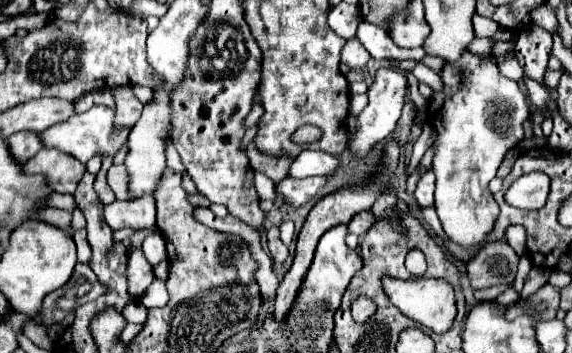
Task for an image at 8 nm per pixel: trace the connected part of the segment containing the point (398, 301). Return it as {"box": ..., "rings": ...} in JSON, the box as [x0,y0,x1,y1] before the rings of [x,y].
{"box":[382,276,456,334],"rings":[[[382,276],[382,285],[392,304],[398,306],[406,316],[416,320],[416,324],[426,326],[436,334],[444,334],[452,328],[452,322],[456,318],[456,298],[454,298],[454,290],[448,282],[434,280],[434,278],[402,281],[390,278],[390,276]]]}

